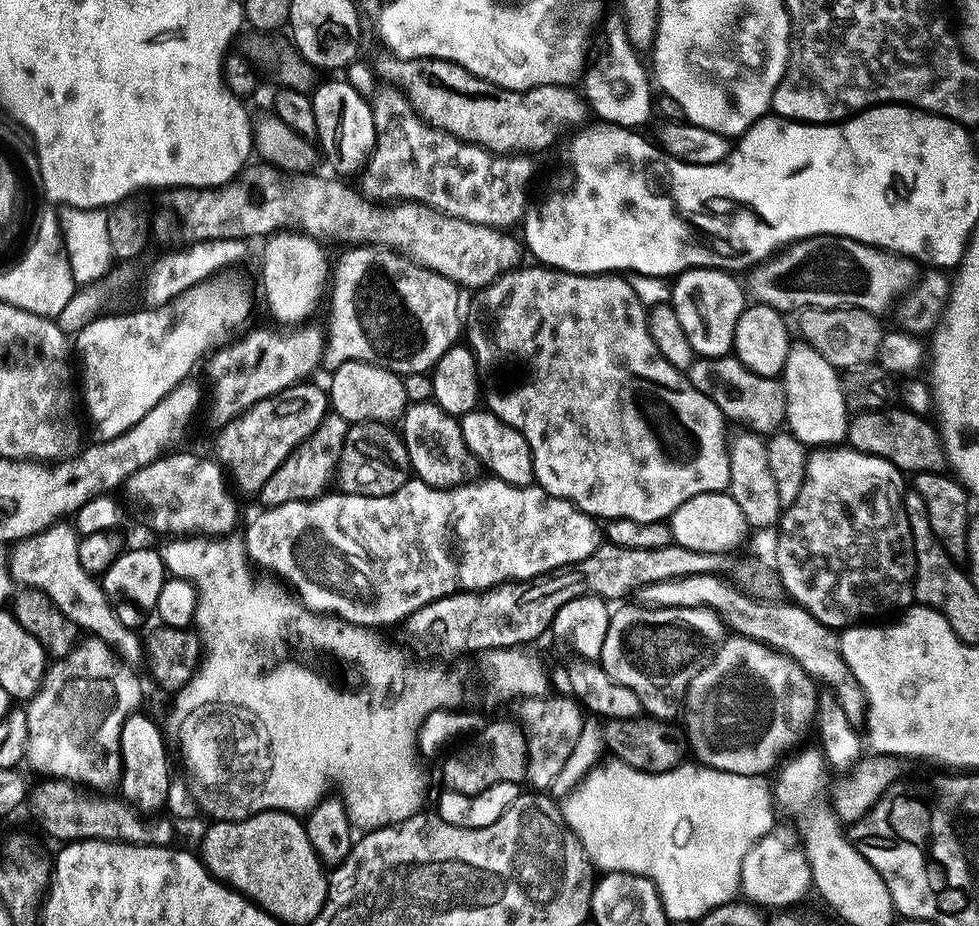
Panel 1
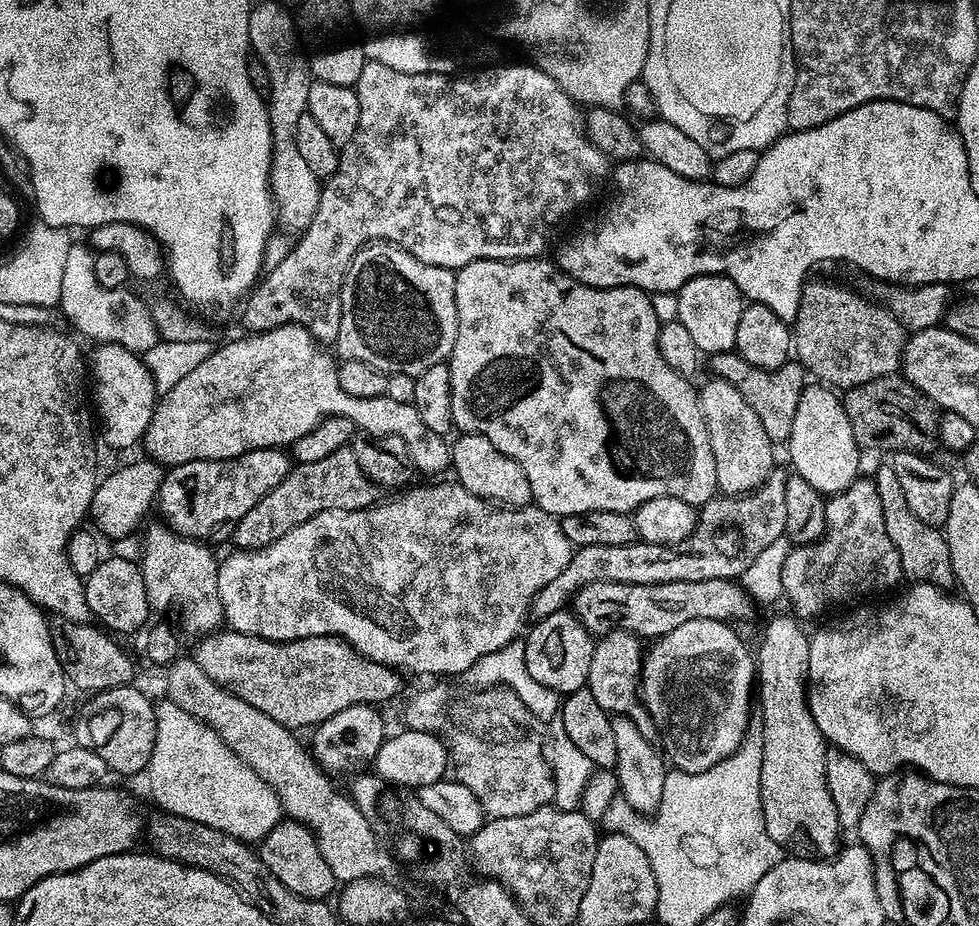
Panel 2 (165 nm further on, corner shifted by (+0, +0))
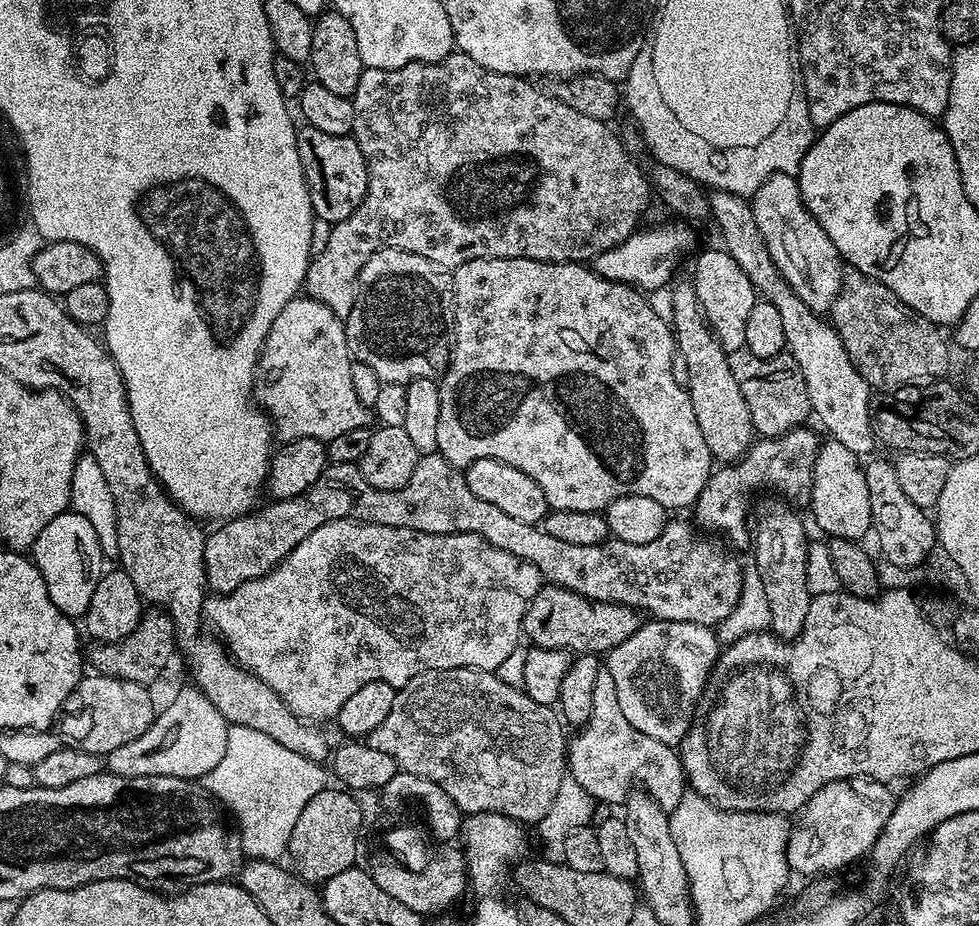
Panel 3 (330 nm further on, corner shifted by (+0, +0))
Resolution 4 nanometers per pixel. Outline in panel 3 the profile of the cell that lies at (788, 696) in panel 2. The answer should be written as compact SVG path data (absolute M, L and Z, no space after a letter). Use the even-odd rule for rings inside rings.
M779 499L760 508L760 521L754 524L754 548L756 565L754 571L760 576L764 600L770 608L771 635L795 638L800 635L810 610L813 595L808 590L808 545L810 536L804 533L804 524L796 512L791 512Z

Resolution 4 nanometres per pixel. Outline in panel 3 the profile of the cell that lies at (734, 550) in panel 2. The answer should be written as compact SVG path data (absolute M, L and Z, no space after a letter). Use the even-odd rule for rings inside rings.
M808 426L799 428L791 428L786 434L781 436L765 436L757 439L752 447L735 461L731 466L720 466L709 476L706 486L700 491L700 497L697 498L694 505L694 520L701 529L713 528L716 532L721 532L727 543L733 549L749 547L750 544L750 520L748 524L748 503L752 500L752 495L759 488L777 488L781 492L779 495L796 496L796 500L800 504L807 505L812 499L812 483L814 482L814 462L816 455L820 449L821 437L816 437L814 433L808 429Z

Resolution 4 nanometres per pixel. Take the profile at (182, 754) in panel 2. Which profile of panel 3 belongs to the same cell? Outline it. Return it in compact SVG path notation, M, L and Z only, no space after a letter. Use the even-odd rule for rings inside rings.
M229 725L222 759L214 770L208 771L202 778L202 786L234 816L239 826L241 851L249 859L276 862L287 853L290 834L293 833L294 823L303 807L328 786L326 778L328 779L328 772L321 763L312 762L300 754L291 752L263 732L246 726Z

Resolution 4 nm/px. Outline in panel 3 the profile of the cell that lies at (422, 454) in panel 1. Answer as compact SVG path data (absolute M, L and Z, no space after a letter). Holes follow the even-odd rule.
M297 294L290 302L286 302L286 306L282 306L282 314L274 318L270 334L266 334L260 359L256 361L254 377L255 403L266 413L275 435L284 442L303 436L327 442L350 430L369 427L370 410L358 402L358 394L354 394L354 385L350 379L353 363L348 353L344 321L336 317L330 306L307 294Z

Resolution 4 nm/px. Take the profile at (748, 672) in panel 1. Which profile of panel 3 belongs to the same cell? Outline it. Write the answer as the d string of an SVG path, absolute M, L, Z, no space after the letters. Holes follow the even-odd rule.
M649 619L641 623L640 629L626 642L618 642L614 650L606 653L606 671L614 678L614 687L618 693L618 703L622 706L622 715L642 734L658 738L658 742L679 745L688 735L688 729L701 703L700 695L704 692L704 683L709 683L712 668L720 657L722 644L717 633L709 625L694 622L674 622L673 620Z

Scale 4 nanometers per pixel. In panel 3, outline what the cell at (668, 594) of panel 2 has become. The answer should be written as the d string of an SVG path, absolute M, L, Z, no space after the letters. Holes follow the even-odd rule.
M545 583L538 594L530 598L530 606L526 606L522 636L529 645L537 648L560 648L569 654L606 654L614 650L618 642L626 642L630 634L640 629L641 623L641 613L630 606L598 602L574 590Z

